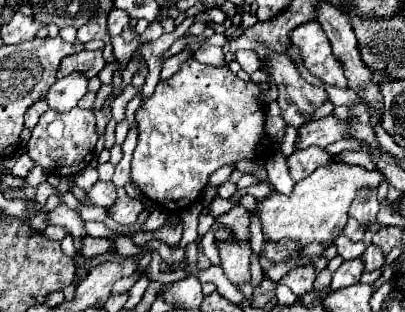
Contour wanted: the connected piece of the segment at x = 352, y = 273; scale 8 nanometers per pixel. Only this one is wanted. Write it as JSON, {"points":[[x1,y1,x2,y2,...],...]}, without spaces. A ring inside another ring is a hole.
{"points":[[360,258,342,262,342,266,332,276,330,288,338,290,338,288,346,288,346,286,352,286,352,284,358,284,362,272,364,272,364,264,360,262]]}

